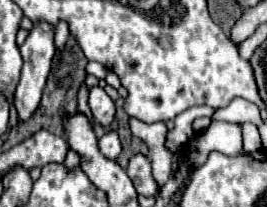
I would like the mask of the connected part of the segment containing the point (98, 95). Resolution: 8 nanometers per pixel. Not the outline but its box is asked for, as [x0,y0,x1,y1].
[89,85,115,129]

